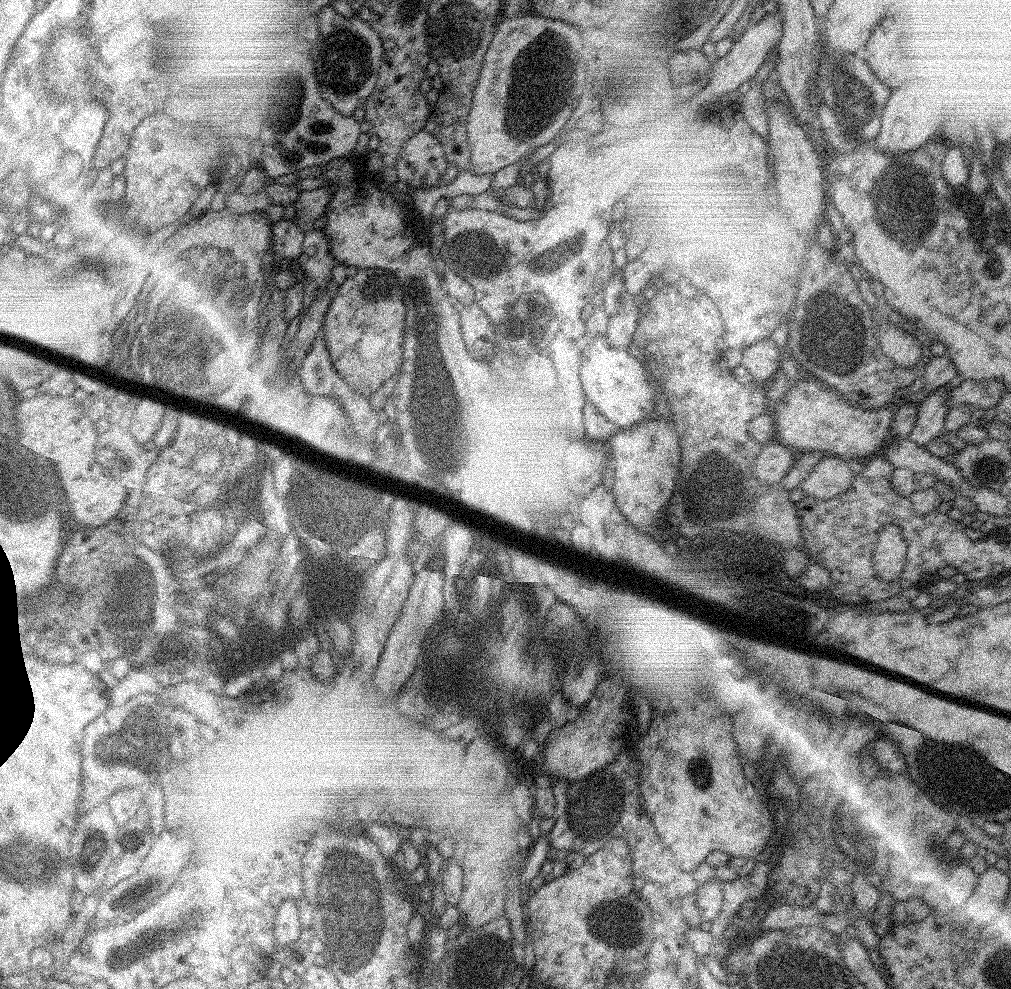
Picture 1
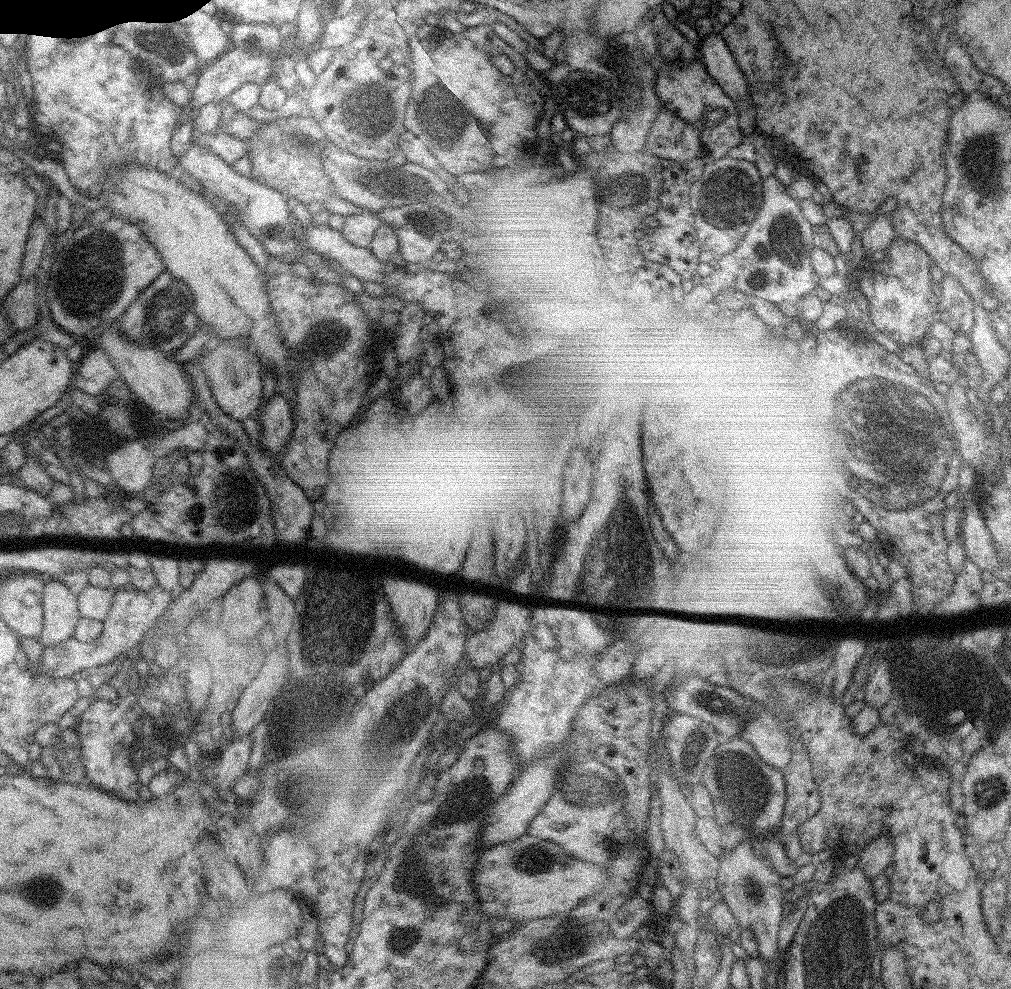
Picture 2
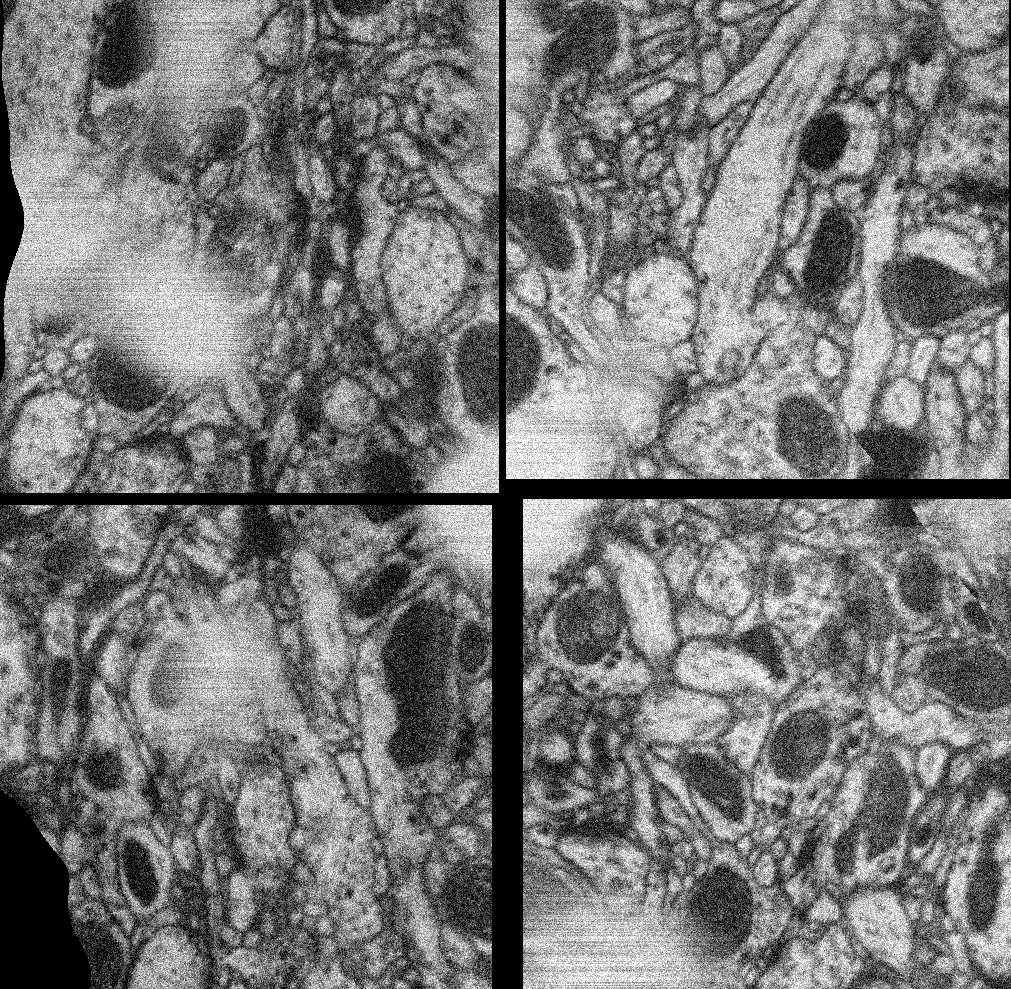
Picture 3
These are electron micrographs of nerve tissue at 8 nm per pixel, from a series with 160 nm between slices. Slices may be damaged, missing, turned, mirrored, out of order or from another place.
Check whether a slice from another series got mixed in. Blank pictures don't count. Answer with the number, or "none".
none

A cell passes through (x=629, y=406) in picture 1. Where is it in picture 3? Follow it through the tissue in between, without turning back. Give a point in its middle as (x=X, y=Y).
(x=661, y=297)

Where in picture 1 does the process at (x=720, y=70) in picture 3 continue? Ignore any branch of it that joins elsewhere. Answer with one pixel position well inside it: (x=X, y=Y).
(x=689, y=72)

